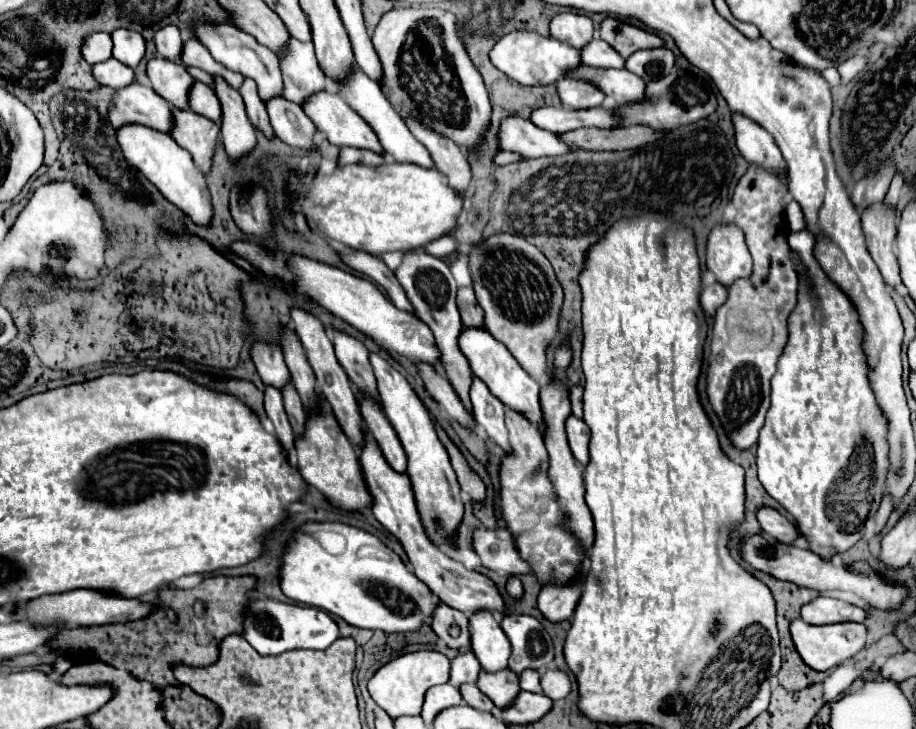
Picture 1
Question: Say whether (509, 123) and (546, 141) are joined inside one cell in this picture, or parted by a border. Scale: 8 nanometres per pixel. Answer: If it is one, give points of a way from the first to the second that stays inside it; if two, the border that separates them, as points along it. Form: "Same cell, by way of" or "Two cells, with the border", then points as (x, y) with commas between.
Same cell, by way of (526, 127)

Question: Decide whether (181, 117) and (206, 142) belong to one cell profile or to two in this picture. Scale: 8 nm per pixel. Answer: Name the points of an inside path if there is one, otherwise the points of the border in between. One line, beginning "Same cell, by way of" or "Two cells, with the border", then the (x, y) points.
Same cell, by way of (197, 127)

